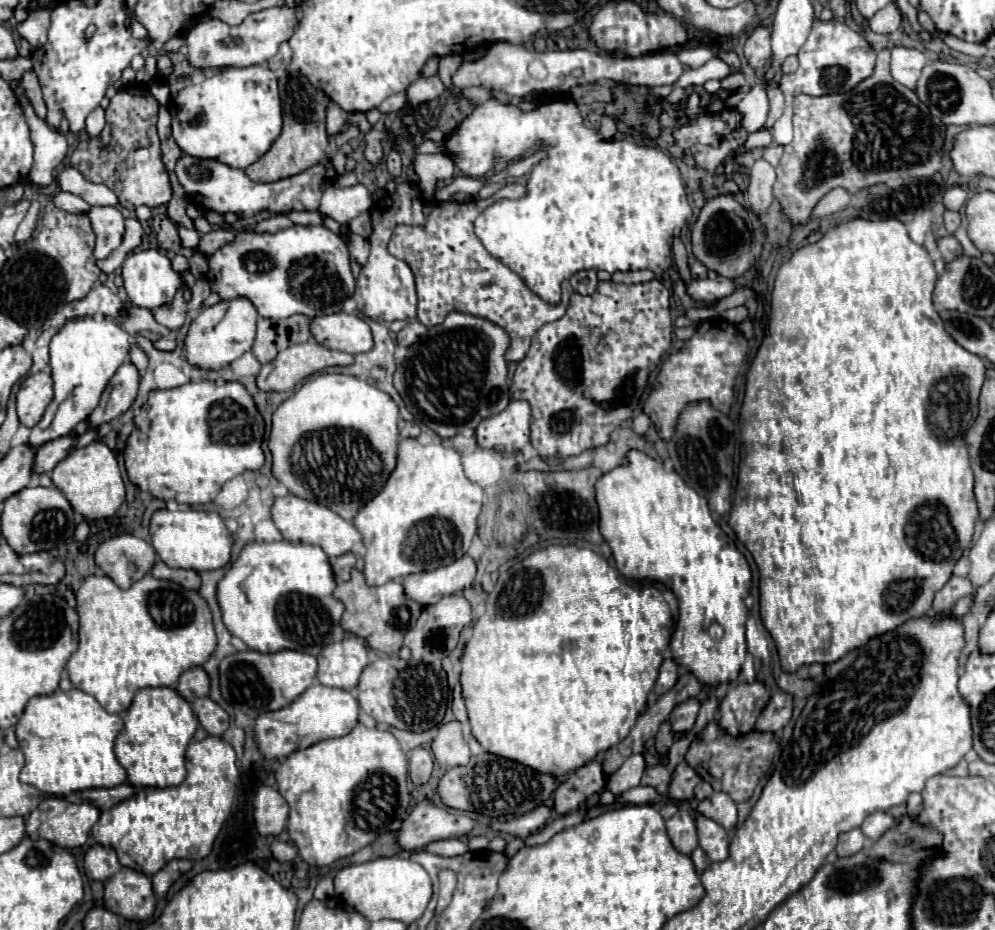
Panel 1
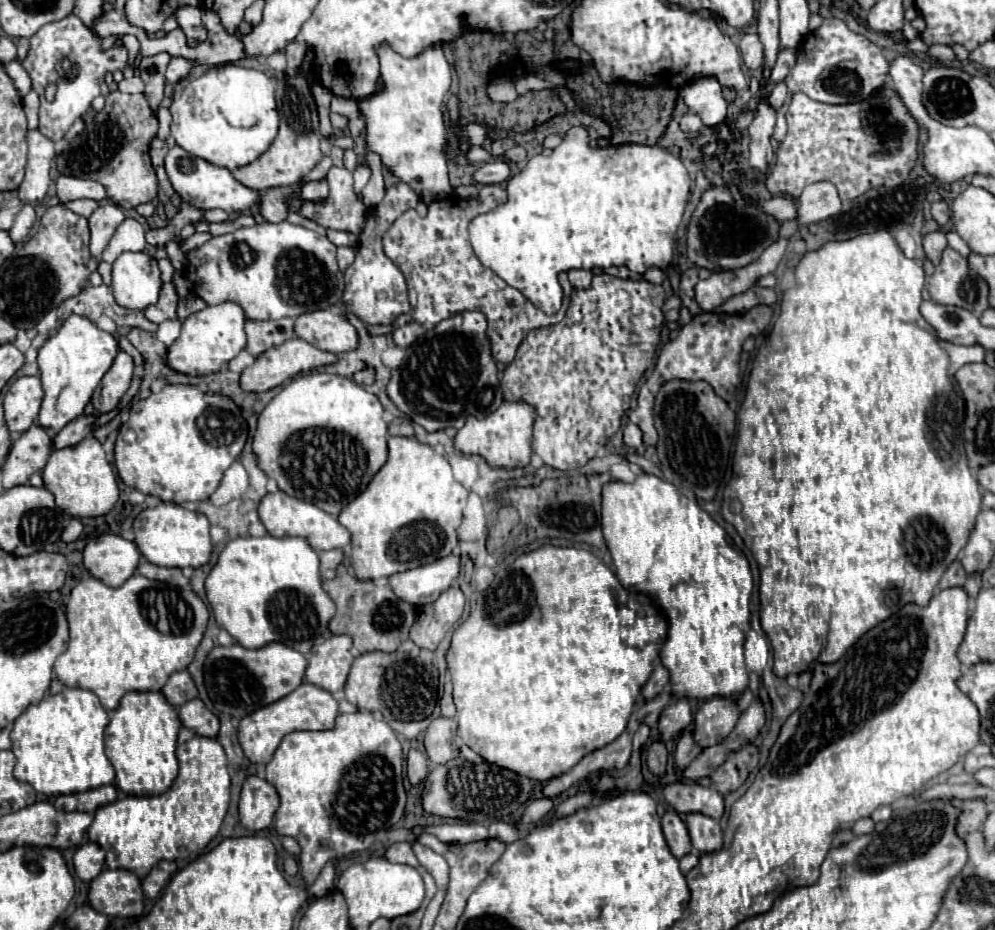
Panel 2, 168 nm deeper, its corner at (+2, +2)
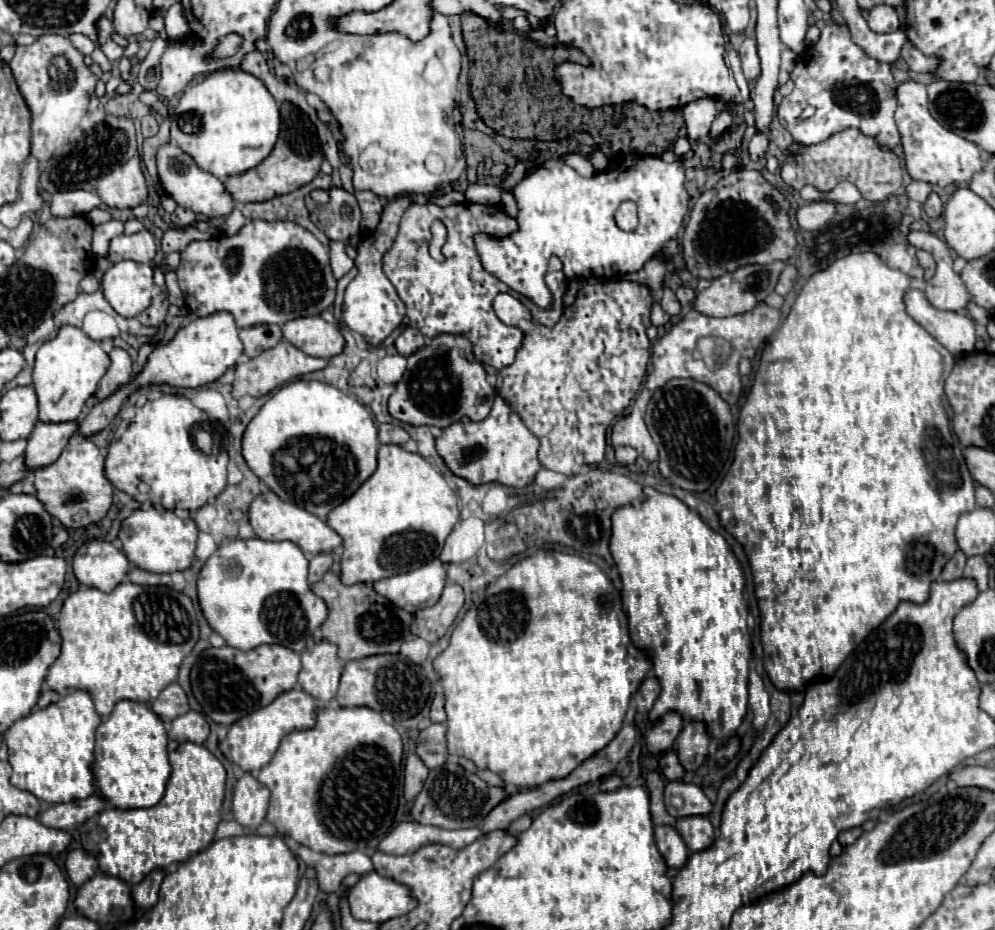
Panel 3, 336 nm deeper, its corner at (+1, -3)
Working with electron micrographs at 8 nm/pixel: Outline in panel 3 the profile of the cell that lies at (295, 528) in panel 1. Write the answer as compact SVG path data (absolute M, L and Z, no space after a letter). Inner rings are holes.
M275 493L259 495L251 501L249 521L251 521L251 527L253 527L253 531L259 539L265 539L265 541L285 541L285 539L293 541L295 545L299 545L299 549L303 551L307 561L311 557L315 557L317 553L331 553L335 547L341 545L341 537L325 521L321 521L313 513L307 513L305 509L301 509L293 503L281 501Z

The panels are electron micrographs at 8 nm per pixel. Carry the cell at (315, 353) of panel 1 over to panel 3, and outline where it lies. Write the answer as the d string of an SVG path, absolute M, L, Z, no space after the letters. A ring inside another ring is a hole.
M279 341L275 347L265 349L261 355L245 361L245 363L237 363L235 365L235 379L233 379L233 397L239 399L243 395L251 395L251 397L263 397L269 391L281 387L283 383L297 379L305 373L323 369L327 365L327 359L317 359L311 355L305 355L303 351L299 351L297 347L293 347L289 341Z

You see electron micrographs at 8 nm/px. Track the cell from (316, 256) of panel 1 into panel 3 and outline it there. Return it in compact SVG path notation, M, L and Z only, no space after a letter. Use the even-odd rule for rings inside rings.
M249 221L235 235L213 237L207 241L193 241L181 251L181 263L177 267L177 281L185 295L185 307L193 317L205 317L215 311L229 311L235 317L237 327L251 327L259 323L285 325L297 317L319 315L333 305L335 277L329 265L329 247L323 245L311 231L291 221Z

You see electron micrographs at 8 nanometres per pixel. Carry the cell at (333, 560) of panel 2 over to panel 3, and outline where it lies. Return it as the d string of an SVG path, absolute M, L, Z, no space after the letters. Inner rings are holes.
M321 553L321 555L315 555L309 559L309 583L315 583L319 581L331 567L333 563L333 557L329 553Z

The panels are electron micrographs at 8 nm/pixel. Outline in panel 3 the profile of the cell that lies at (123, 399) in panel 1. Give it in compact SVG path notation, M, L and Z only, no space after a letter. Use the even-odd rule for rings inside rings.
M113 347L109 351L109 359L111 359L111 365L107 369L107 373L101 377L99 381L99 387L95 391L95 397L99 401L103 401L105 397L109 397L111 393L117 391L119 385L125 385L127 381L133 379L133 369L131 369L131 357L119 349L119 347Z

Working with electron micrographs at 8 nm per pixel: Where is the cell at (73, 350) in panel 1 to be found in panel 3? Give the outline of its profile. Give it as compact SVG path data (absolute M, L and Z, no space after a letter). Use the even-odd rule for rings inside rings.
M65 325L59 333L45 341L35 359L33 385L39 399L39 419L43 423L63 423L75 421L85 405L85 401L95 393L99 379L109 367L109 357L101 345L89 339L79 327Z

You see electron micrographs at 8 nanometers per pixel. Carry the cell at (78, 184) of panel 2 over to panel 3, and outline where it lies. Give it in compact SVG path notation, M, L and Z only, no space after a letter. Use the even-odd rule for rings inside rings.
M91 191L55 193L51 199L51 215L55 215L55 217L87 215L91 209L95 209L99 205L101 205L101 199Z

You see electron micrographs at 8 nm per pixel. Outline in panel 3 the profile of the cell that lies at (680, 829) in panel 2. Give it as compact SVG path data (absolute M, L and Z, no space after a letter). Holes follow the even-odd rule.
M669 825L655 827L655 841L657 841L657 849L659 849L661 857L665 859L667 867L681 869L685 865L689 851L687 851L683 839L679 837L679 833L675 831L675 827L669 827Z

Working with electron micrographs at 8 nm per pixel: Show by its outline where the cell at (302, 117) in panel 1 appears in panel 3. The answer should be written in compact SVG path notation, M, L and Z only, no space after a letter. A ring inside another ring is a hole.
M283 103L281 105L281 133L271 155L265 161L261 161L255 169L249 169L241 175L231 175L223 183L225 183L225 189L231 193L233 201L237 203L269 201L277 195L291 193L307 185L309 181L313 181L313 177L319 173L321 161L323 161L323 151L321 151L315 125L299 107L291 103Z

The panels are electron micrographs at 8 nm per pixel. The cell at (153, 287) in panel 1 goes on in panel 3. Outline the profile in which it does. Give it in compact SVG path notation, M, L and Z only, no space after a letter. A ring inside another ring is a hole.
M137 261L113 263L101 279L101 289L121 317L135 317L151 303L153 269Z

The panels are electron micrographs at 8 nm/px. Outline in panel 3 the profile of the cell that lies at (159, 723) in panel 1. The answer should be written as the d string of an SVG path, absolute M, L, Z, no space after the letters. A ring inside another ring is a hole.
M119 701L109 717L103 719L103 723L97 727L95 733L95 759L91 765L91 771L95 775L95 787L97 793L113 807L117 809L139 809L139 807L153 807L161 801L165 793L165 785L171 773L171 765L167 759L167 731L163 727L163 721L151 711L147 703L137 701Z

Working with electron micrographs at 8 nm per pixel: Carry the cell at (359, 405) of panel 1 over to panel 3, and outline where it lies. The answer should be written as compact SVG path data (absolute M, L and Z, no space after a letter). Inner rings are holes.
M303 379L291 381L275 391L251 419L241 441L241 453L249 469L281 501L291 501L319 519L325 519L331 509L347 501L347 497L351 497L359 485L371 477L371 473L377 469L377 447L377 425L361 401L333 385Z

